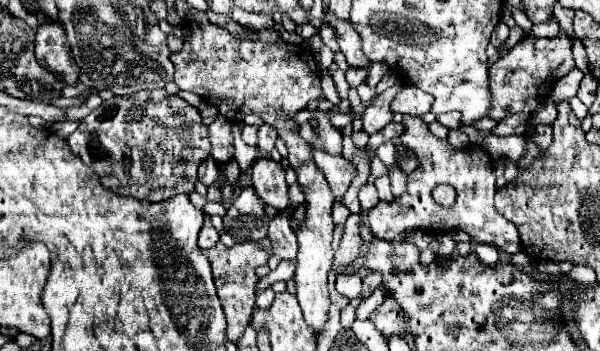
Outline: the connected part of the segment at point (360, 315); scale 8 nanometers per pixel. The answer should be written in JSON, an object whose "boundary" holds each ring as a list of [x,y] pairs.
{"boundary":[[[375,289],[371,297],[367,297],[365,301],[361,301],[361,305],[357,307],[357,319],[369,319],[369,315],[385,301],[385,293],[381,289]]]}

